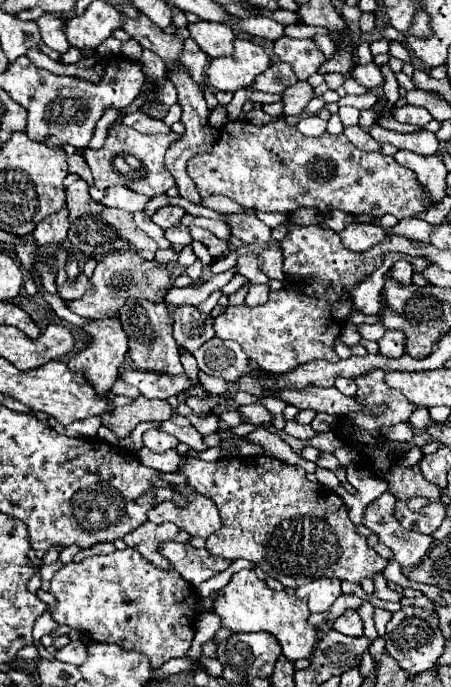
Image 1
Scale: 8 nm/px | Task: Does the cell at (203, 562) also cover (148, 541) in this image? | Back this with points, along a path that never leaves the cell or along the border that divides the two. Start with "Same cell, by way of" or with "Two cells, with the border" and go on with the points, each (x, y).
Two cells, with the border (172, 569), (170, 563), (163, 556), (160, 556), (159, 545), (162, 542), (167, 541), (189, 543)

